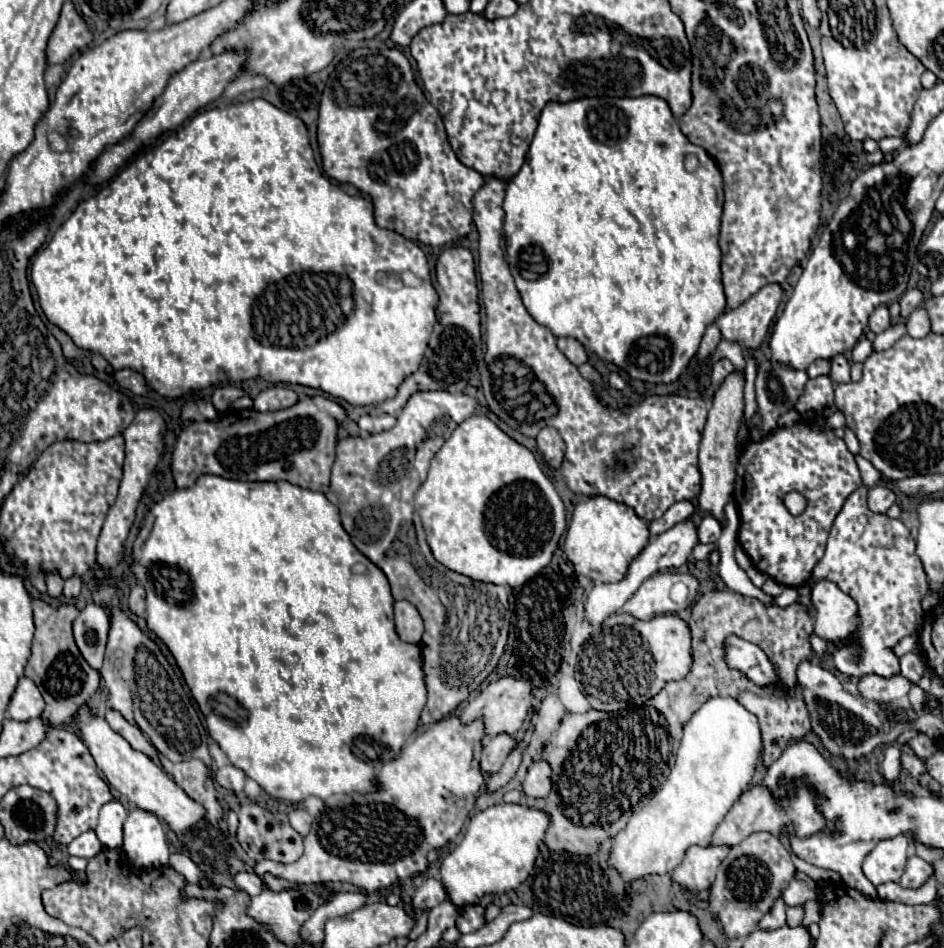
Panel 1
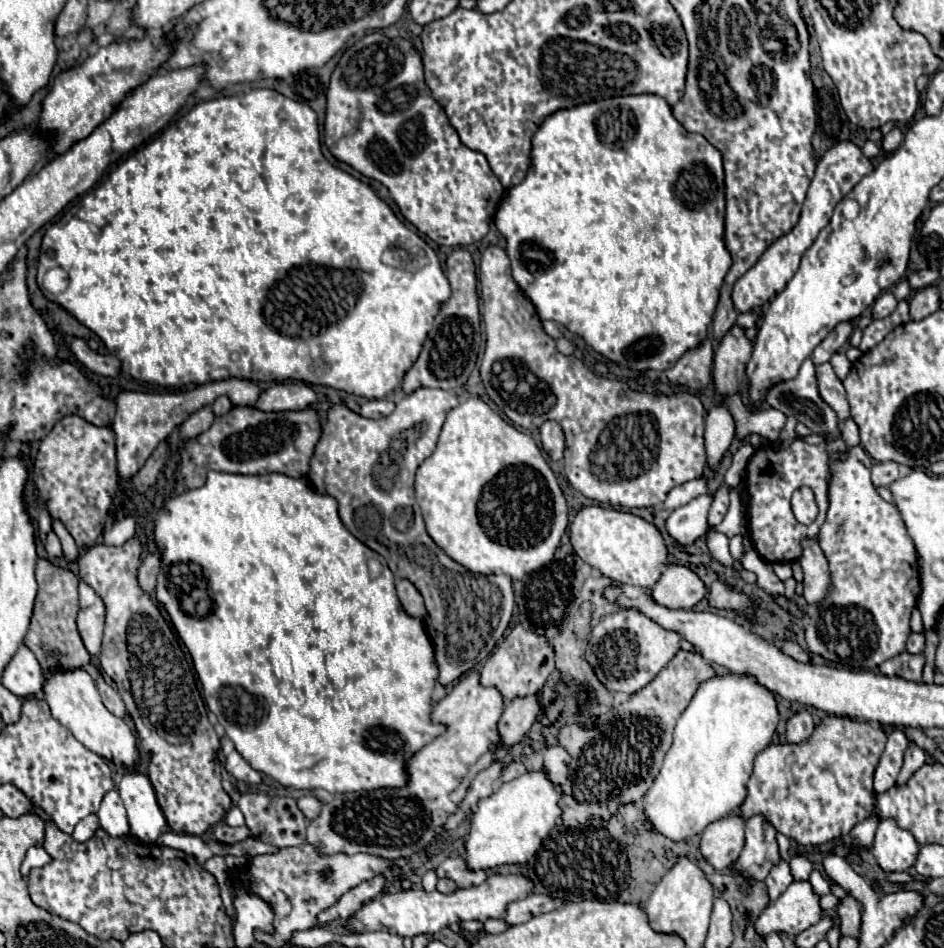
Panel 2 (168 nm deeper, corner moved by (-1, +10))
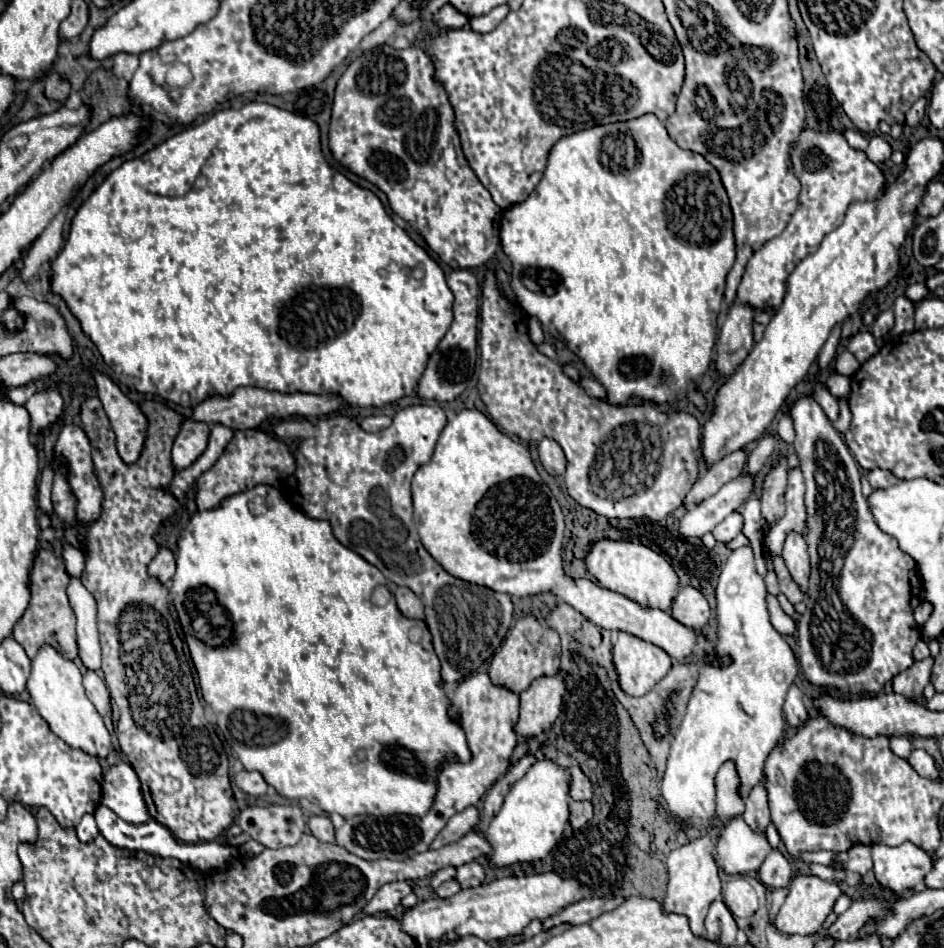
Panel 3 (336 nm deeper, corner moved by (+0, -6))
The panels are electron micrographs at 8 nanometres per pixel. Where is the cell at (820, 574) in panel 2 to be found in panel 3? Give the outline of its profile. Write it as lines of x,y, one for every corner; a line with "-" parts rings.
789,532
783,544
783,560
793,580
807,592
809,586
809,554
805,548
805,538
797,532

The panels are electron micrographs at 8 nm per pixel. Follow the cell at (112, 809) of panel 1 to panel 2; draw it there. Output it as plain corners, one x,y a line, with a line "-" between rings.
116,790
108,792
102,800
102,806
98,810
98,820
100,826
110,834
110,836
126,836
130,832
128,818
126,818
126,808
120,800
120,794

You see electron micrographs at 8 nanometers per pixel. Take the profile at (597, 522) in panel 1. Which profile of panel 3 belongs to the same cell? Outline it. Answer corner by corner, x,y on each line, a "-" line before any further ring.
599,540
587,550
585,564
603,588
623,594
645,608
659,608
663,612
671,612
671,604
679,592
679,576
675,574
671,564
651,548
633,542

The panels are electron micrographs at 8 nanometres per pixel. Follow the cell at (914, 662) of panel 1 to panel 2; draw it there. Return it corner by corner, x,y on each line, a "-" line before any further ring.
910,634
906,650
910,654
922,654
922,650
924,650
924,634

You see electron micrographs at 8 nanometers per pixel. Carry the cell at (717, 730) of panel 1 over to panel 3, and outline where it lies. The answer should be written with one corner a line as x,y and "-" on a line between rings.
743,546
731,552
727,558
721,576
717,580
715,598
717,598
717,638
713,644
713,654
717,660
729,658
729,664
711,662
703,664
695,688
691,692
685,716
673,736
671,742
671,754
667,762
667,770
661,782
661,802
665,804
665,810
671,814
677,822
691,822
695,816
703,822
709,822
715,812
715,774
717,768
725,760
733,760
737,766
737,772
741,776
741,796
745,798
749,794
749,788
757,784
763,776
763,766
771,750
779,744
785,731
785,721
781,706
784,704
785,694
789,690
789,684
798,676
798,661
785,642
785,638
773,628
769,622
767,602
765,602
767,590
763,578
757,574
753,564
753,550
751,546

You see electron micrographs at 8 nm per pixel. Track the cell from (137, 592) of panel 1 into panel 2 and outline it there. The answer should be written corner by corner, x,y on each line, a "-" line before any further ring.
158,552
150,554
142,560
140,568
138,568
138,584
146,594
154,594
154,586
156,586
156,574
158,574

